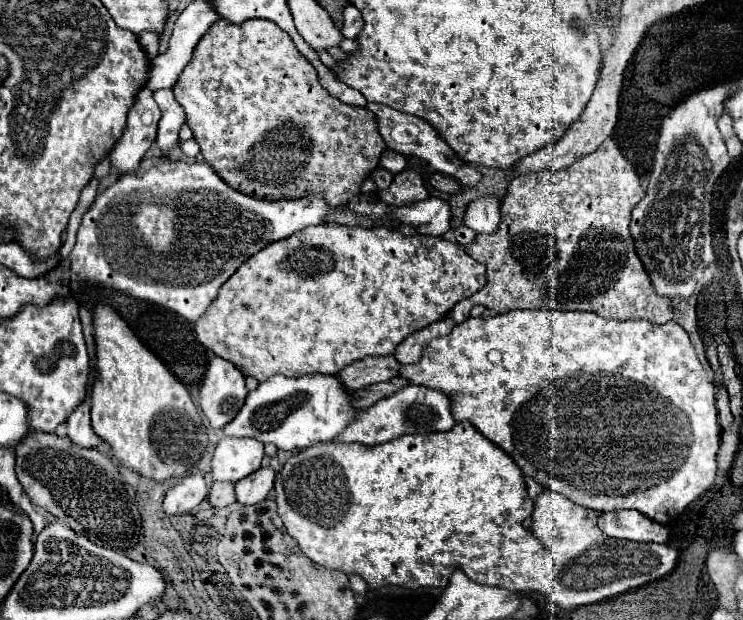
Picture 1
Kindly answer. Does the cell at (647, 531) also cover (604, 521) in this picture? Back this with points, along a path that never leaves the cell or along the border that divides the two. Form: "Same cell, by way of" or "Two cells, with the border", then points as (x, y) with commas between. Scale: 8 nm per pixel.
Same cell, by way of (635, 533)

